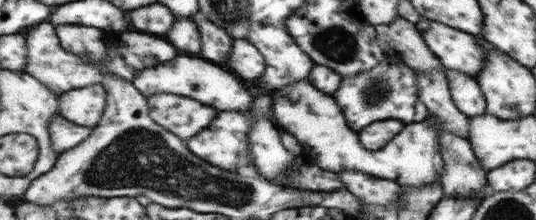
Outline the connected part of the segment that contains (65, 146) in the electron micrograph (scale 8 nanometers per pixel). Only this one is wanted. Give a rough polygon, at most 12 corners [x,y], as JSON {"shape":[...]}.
{"shape":[[61,114],[50,120],[52,149],[61,155],[88,139],[94,127]]}

